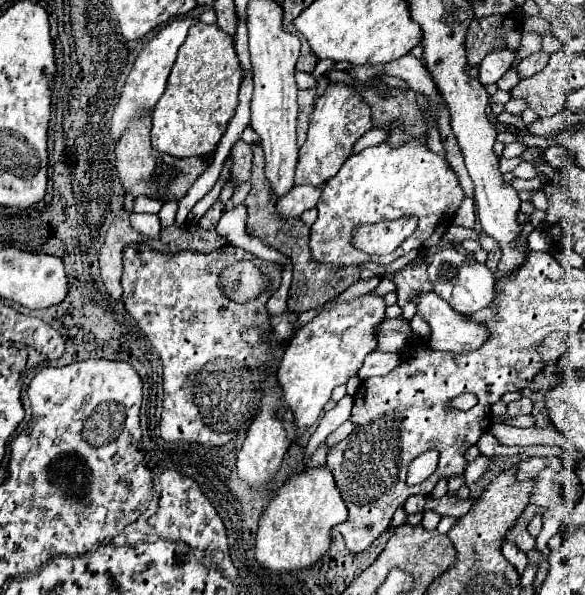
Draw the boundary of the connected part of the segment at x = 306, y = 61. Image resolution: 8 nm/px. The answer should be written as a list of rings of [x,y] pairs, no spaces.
[[[301,36],[300,42],[301,48],[299,61],[296,63],[296,71],[312,73],[315,65],[317,65],[317,59],[313,57],[313,53],[309,53],[309,45],[307,45],[305,37]]]

